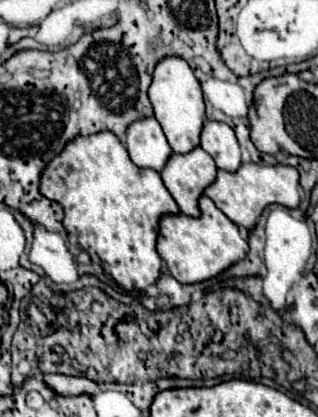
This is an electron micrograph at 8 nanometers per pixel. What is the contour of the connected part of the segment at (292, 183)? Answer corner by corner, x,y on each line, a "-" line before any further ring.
243,163
235,173
217,171
215,181
205,187
205,195
211,197
211,201
239,227
251,229
255,227
257,217
267,205
279,203
289,209
295,209
299,205
299,173
295,167
289,165
261,165
261,163

